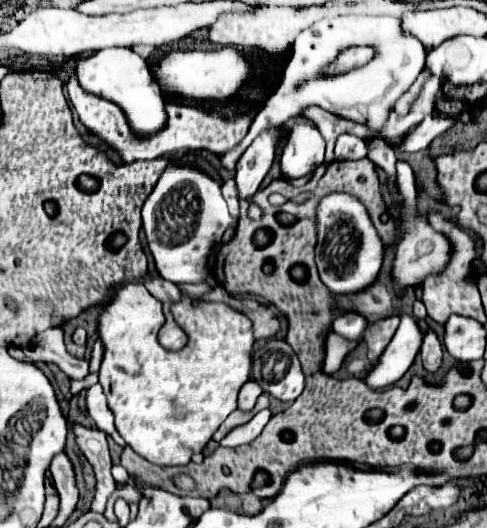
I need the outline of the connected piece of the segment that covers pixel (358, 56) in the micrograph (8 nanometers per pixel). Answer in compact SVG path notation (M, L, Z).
M348 48L344 54L340 54L336 66L328 66L326 72L334 74L336 70L350 70L356 66L364 66L372 58L372 48Z

